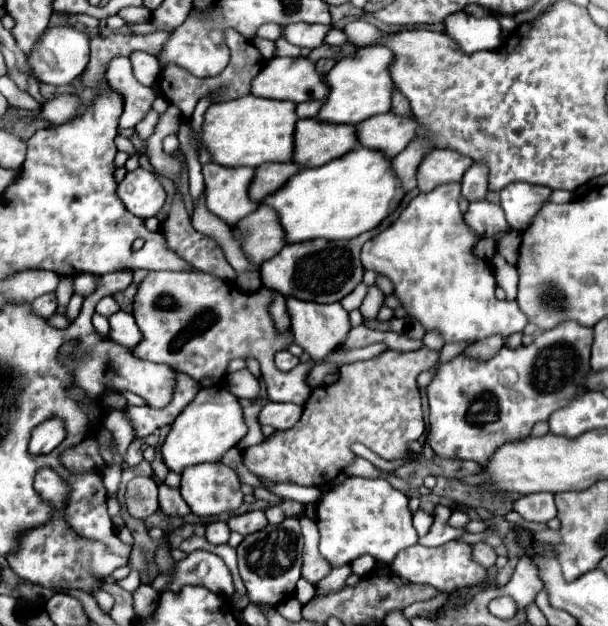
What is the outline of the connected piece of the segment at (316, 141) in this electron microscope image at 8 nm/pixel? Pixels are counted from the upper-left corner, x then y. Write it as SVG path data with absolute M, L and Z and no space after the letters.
M302 118L296 124L294 162L302 168L322 166L336 160L358 146L356 126L320 122L316 118Z

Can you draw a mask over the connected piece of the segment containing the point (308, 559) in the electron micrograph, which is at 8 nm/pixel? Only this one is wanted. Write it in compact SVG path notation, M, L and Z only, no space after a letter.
M300 516L300 526L302 526L302 534L304 534L304 566L302 566L302 576L316 586L324 576L328 576L330 564L318 552L320 536L318 536L316 522L310 520L308 516Z

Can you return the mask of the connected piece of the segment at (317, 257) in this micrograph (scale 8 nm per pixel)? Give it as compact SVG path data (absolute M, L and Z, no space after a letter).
M376 230L364 232L358 238L352 240L312 240L312 242L300 242L300 244L288 244L282 248L280 254L266 260L262 264L262 280L264 286L270 290L278 290L284 296L294 296L298 300L310 300L310 302L340 302L346 294L350 294L364 276L364 266L360 262L360 250L362 244L368 242L378 234Z

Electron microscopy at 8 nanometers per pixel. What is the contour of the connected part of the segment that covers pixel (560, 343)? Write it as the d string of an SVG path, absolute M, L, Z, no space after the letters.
M562 322L560 326L536 334L528 346L508 348L502 346L492 358L468 358L464 354L444 362L436 368L432 382L426 388L430 402L430 432L428 442L432 450L442 458L460 458L474 460L480 466L486 466L492 458L492 452L498 446L530 436L536 422L546 422L552 412L568 406L572 398L588 392L584 390L584 378L590 370L590 346L592 346L592 328L584 328L578 322Z

